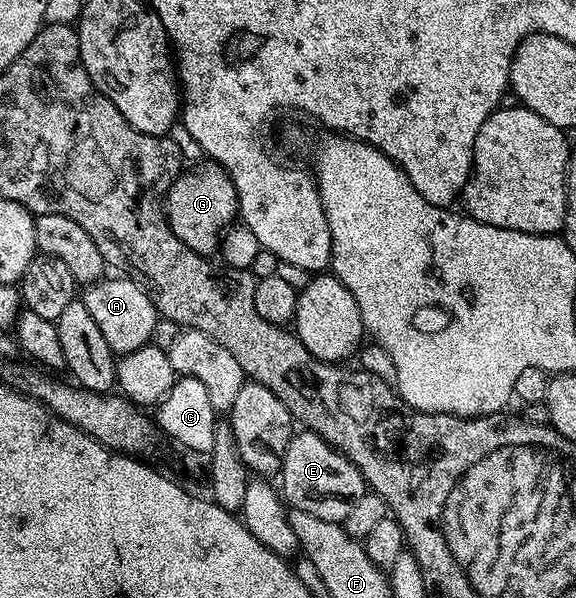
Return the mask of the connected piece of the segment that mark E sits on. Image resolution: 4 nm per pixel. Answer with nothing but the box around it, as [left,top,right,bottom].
[281,429,369,523]

